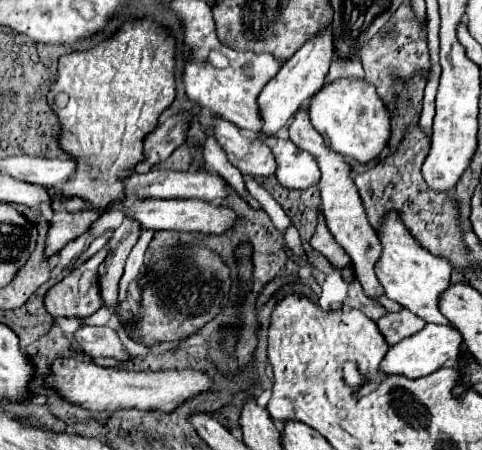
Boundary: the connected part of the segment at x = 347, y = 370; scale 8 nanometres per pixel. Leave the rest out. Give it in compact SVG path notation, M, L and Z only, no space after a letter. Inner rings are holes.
M348 362L348 364L344 366L344 380L346 380L346 384L350 384L350 386L358 386L358 384L362 382L362 376L360 376L358 368L356 368L352 362Z

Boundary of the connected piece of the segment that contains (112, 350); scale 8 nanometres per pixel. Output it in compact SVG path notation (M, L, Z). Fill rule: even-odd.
M80 326L74 332L74 340L78 342L80 350L84 350L92 358L100 356L112 356L116 360L130 358L120 336L110 326Z

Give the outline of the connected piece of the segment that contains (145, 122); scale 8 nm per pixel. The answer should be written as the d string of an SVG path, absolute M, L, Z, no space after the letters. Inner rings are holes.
M148 20L128 22L116 36L96 48L60 58L58 80L50 88L48 100L60 92L68 94L68 104L58 110L64 128L60 146L76 156L80 164L78 174L68 180L60 192L86 200L88 208L78 214L68 214L60 202L54 202L54 218L46 240L48 256L86 232L108 204L120 198L120 178L142 160L144 136L156 128L158 116L174 100L174 40L164 28ZM68 216L74 220L74 228L68 228Z

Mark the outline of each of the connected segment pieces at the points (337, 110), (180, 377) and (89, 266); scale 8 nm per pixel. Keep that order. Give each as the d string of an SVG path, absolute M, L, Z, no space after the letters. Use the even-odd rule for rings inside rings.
M340 78L326 84L310 98L310 120L326 144L340 156L368 164L380 156L390 142L390 114L376 94L376 88L364 80Z
M58 358L52 366L52 376L46 380L48 386L56 388L66 400L76 402L88 410L118 410L118 408L140 408L140 410L174 410L182 400L206 392L210 380L206 374L196 370L160 370L160 372L132 372L102 368L94 362L82 362L74 358Z
M106 248L74 268L64 280L54 284L46 294L46 310L58 318L88 318L102 308L98 290L98 266L106 258Z

